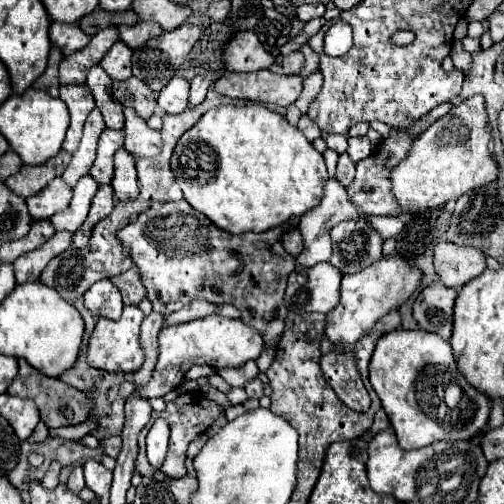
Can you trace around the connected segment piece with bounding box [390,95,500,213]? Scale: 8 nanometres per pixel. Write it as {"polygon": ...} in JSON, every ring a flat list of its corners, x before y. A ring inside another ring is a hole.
{"polygon":[[474,95,454,107,448,115,430,125,412,145,410,155,394,167,390,179,394,195,404,211,420,211,428,207,444,205,458,199,470,189,492,183,498,175,498,163,492,155,492,133,486,129,486,101,484,95]]}

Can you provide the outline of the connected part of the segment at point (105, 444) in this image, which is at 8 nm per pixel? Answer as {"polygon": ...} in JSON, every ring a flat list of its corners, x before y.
{"polygon":[[108,437,108,439,104,439,104,441,102,441,102,449,104,449,104,453,116,459,118,453,120,453,120,449,122,449,122,443,120,443,120,441,122,441,120,437]]}

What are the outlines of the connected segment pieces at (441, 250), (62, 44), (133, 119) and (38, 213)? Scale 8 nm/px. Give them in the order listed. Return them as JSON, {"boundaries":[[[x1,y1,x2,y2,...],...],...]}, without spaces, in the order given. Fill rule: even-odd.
{"boundaries":[[[438,243,434,247,434,269,440,277,440,281,446,285,446,287,454,287,454,289,460,289,464,283,468,283,470,279,478,277,484,269,486,269,486,257,482,255,482,251,474,249,474,247,458,247,456,243]],[[52,21,52,25,50,25,50,41,62,51,62,55,68,57,74,51,86,47,90,37,86,33,82,33,82,29,76,23,68,25,68,23]],[[124,107,124,117,126,117,126,127,124,127,126,151,132,153,136,159,138,157,156,157,162,151,160,133,150,129,146,125,146,121,134,113,132,107]],[[56,177,40,193,28,197,26,203,32,219,42,221,50,219,58,211,64,211,70,205,70,199,72,199,72,189,66,187,66,183,60,177]]]}

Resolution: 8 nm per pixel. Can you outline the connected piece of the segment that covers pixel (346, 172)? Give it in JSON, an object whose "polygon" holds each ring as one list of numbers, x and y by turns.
{"polygon":[[342,153,338,159,338,169,336,169,336,177,338,181,346,187,350,185,350,181,354,179,354,161,350,159,348,153]]}

